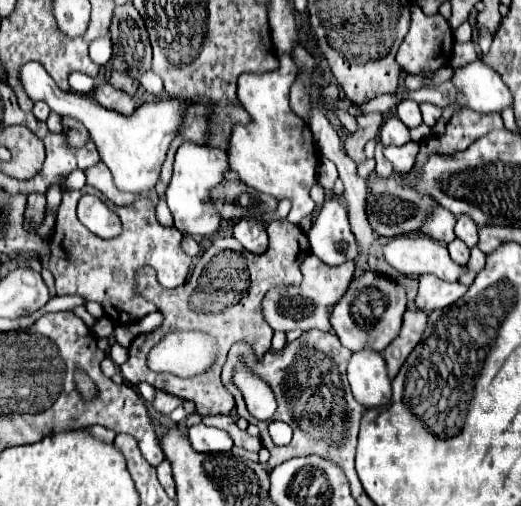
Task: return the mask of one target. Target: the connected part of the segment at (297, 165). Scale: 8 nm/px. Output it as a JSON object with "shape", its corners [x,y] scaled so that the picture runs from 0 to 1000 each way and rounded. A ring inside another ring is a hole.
{"shape":[[[532,105],[532,117],[536,117],[536,125],[539,125],[539,132],[532,136],[532,140],[520,140],[520,144],[505,144],[505,148],[486,148],[486,144],[470,144],[470,148],[463,148],[459,152],[459,160],[455,160],[455,192],[459,192],[459,200],[463,200],[463,208],[474,215],[474,223],[482,227],[482,243],[478,247],[455,247],[451,255],[447,255],[447,271],[443,271],[443,294],[440,294],[440,302],[436,302],[436,318],[440,318],[440,334],[443,338],[451,338],[455,346],[459,346],[459,354],[470,362],[470,366],[478,366],[478,370],[486,370],[486,374],[493,374],[493,377],[501,377],[501,381],[512,381],[512,385],[520,385],[520,389],[528,389],[532,397],[539,397],[539,393],[555,393],[559,401],[562,401],[562,417],[559,417],[559,437],[562,441],[574,441],[585,425],[597,425],[601,421],[601,413],[605,413],[605,401],[601,401],[601,393],[593,389],[593,374],[601,370],[601,362],[608,362],[608,350],[605,346],[605,334],[608,334],[608,298],[607,291],[599,291],[601,283],[601,267],[595,259],[591,247],[578,235],[578,231],[570,231],[559,215],[555,215],[555,156],[559,156],[559,166],[562,162],[559,152],[570,152],[570,132],[566,132],[566,125],[562,125],[562,117],[555,113],[555,109],[543,109],[543,105]]]}

